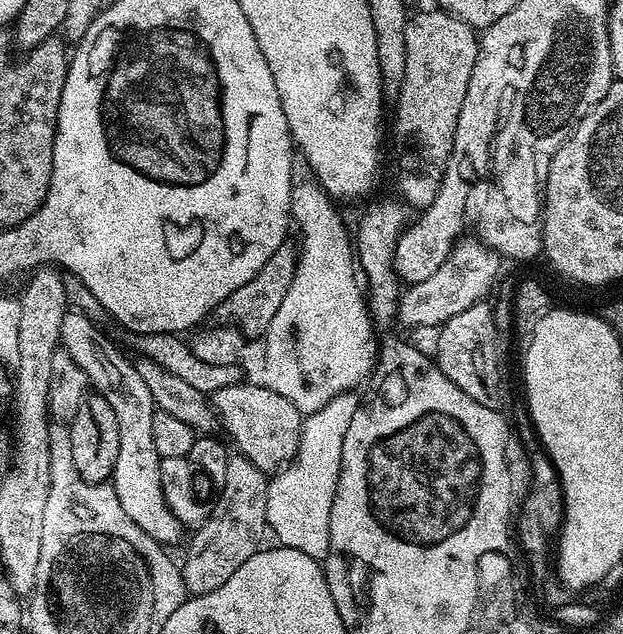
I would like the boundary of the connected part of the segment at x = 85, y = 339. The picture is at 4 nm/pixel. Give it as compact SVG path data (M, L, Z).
M76 310L66 311L61 323L60 347L75 358L75 364L87 374L92 391L101 395L115 410L119 426L118 458L111 477L115 494L119 494L119 506L123 506L123 514L139 526L151 538L155 538L162 546L177 544L181 540L183 526L175 514L165 505L163 486L159 482L159 466L161 455L153 441L153 418L155 405L151 398L151 390L147 390L143 378L139 378L136 363L128 360L103 333L94 321L87 319Z

